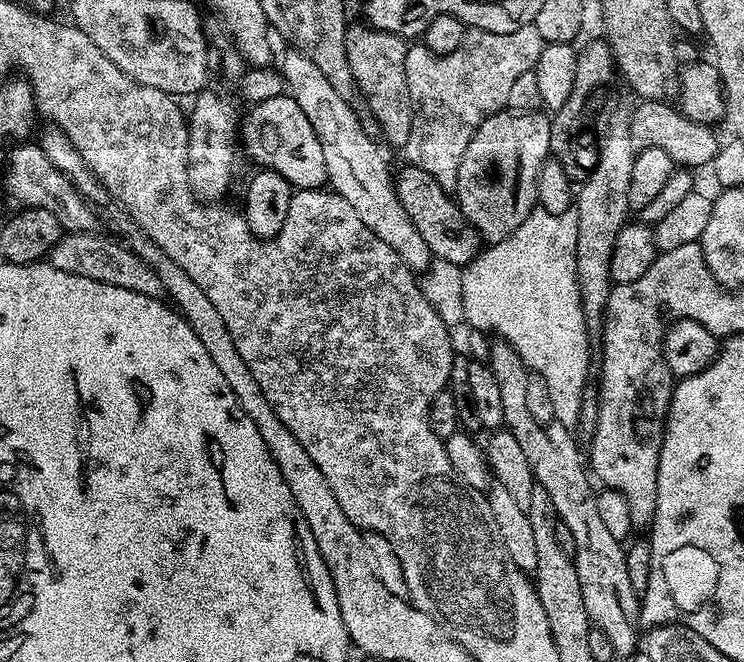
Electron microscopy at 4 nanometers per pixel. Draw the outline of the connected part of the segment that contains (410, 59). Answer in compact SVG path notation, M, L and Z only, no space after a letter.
M531 23L527 24L524 28L520 28L517 32L511 32L510 34L494 34L493 32L482 32L479 30L473 31L471 34L466 34L462 38L462 46L458 46L458 50L454 50L445 56L436 56L427 50L419 50L420 52L409 50L406 54L406 86L412 99L412 133L410 134L410 138L402 146L402 152L408 155L407 163L413 168L426 170L426 174L431 174L434 182L438 182L438 186L442 186L442 190L455 193L456 183L458 182L458 166L462 162L462 154L466 154L466 146L470 146L470 138L474 138L478 126L482 126L482 122L486 118L490 118L496 112L505 111L508 99L510 98L510 89L514 81L521 74L526 74L535 69L544 46L545 43L542 34L538 34L535 23Z

